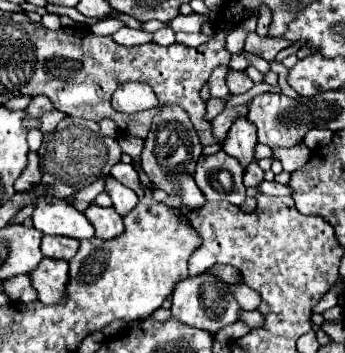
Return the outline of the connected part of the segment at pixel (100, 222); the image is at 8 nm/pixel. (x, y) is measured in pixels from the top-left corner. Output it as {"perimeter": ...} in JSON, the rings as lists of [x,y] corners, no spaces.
{"perimeter":[[[92,202],[90,208],[84,214],[92,222],[92,226],[96,228],[96,238],[112,240],[112,238],[118,238],[124,232],[122,218],[116,214],[114,208],[100,208]]]}

